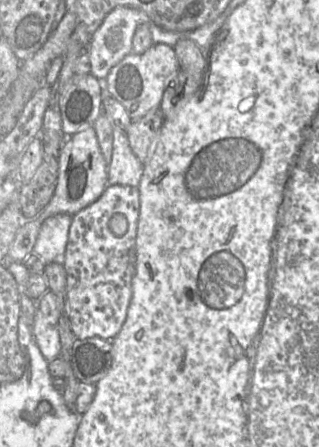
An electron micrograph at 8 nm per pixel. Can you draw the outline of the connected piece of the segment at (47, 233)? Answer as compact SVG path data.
M57 214L42 223L32 253L45 265L53 262L63 265L72 217Z

